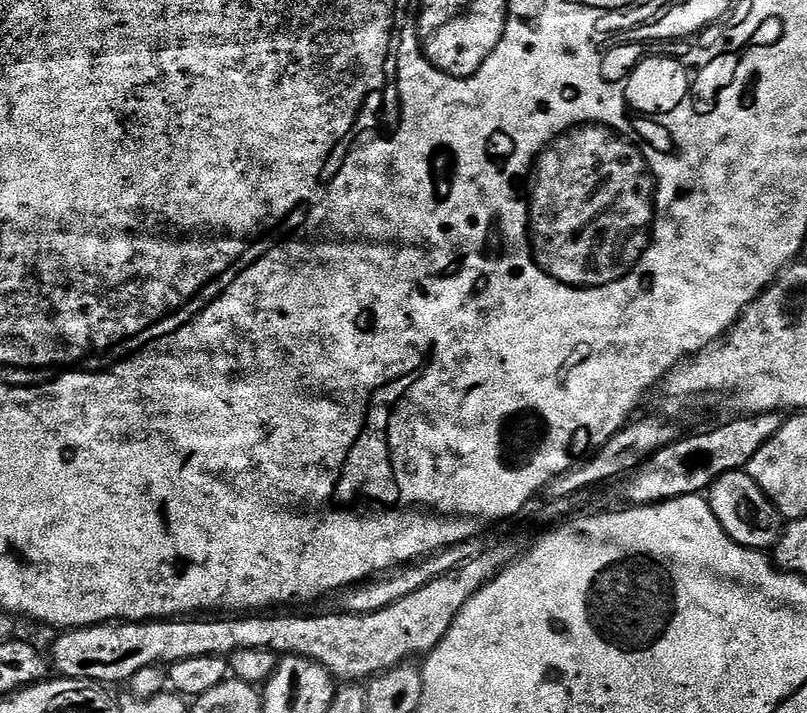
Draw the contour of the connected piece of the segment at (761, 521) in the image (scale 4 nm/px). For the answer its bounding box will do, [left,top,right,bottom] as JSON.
[706,471,785,549]

